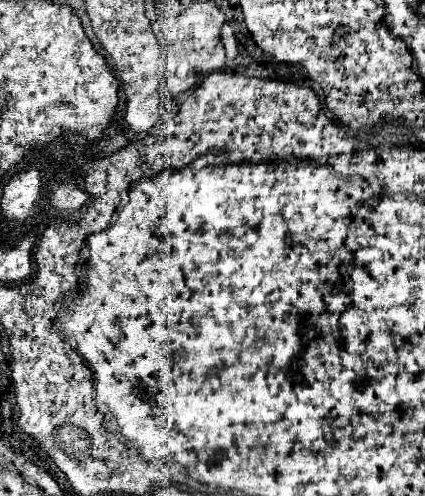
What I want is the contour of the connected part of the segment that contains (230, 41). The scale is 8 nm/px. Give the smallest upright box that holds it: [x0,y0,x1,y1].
[222,24,236,58]

